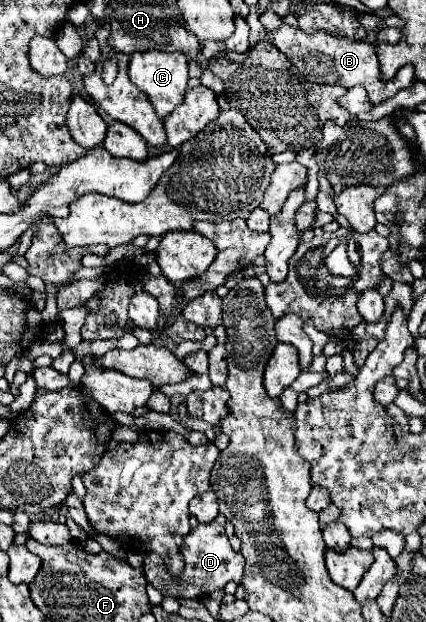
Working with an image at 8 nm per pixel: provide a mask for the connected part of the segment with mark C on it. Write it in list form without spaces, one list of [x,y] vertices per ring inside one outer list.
[[[145,51],[133,53],[129,59],[129,75],[131,81],[147,93],[151,105],[155,107],[159,117],[167,117],[173,113],[185,99],[187,91],[187,57],[183,53],[161,53],[161,51]]]

